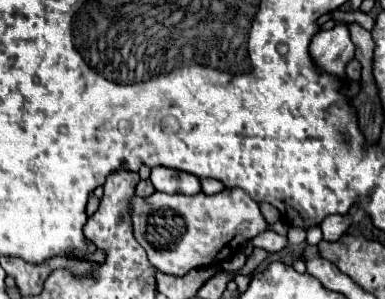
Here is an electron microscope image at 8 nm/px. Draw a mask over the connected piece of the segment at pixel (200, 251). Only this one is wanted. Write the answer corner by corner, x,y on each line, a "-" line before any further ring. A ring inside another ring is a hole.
223,189
215,195
169,195
155,191
151,197
133,195
129,201
131,221
137,243
147,251
151,265
169,275
185,275
191,269
221,263
243,241
267,229
267,221
259,211
259,205
241,189

